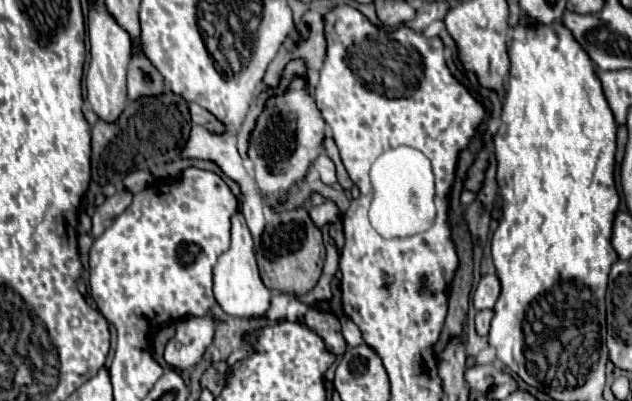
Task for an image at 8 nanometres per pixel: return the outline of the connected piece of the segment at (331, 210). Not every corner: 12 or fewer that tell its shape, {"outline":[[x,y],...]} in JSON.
{"outline":[[331,199],[309,211],[317,227],[341,219],[341,211]]}

